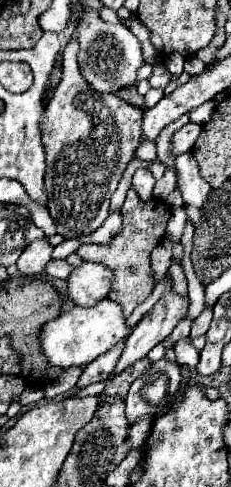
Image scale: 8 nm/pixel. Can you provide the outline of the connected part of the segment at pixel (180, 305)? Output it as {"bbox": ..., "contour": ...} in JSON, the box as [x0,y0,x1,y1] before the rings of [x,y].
{"bbox":[112,290,188,376],"contour":[[[172,290],[164,294],[158,300],[158,304],[150,310],[150,320],[140,320],[134,326],[134,332],[126,338],[122,356],[112,370],[112,376],[124,372],[134,362],[146,358],[148,352],[156,344],[160,344],[174,330],[174,326],[186,316],[186,310],[188,310],[188,298],[182,298]]]}

